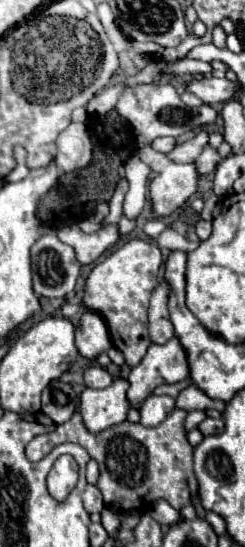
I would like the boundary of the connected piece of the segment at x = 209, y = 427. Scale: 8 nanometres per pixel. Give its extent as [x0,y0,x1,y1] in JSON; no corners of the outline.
[200,418,224,436]

